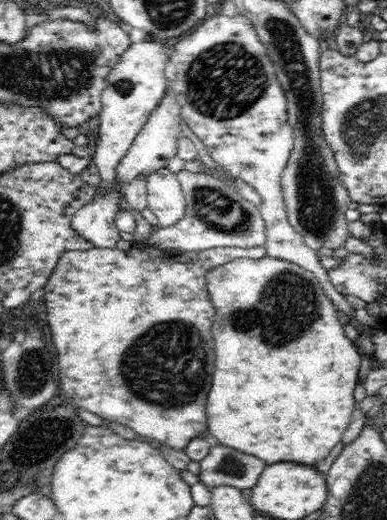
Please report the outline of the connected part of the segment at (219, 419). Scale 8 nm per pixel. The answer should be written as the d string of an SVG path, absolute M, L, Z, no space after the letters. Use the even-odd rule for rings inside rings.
M267 256L258 260L241 258L213 269L207 279L209 299L212 300L216 312L212 334L215 340L217 364L215 364L213 382L211 382L206 406L206 425L208 433L214 438L214 443L256 456L264 460L267 465L298 463L298 466L308 466L325 458L341 442L343 432L351 424L351 414L357 408L353 390L358 384L358 372L361 368L361 355L357 353L357 345L353 344L343 332L343 324L339 321L339 309L333 305L313 273L285 260ZM247 346L255 346L255 350L259 352L247 352Z

